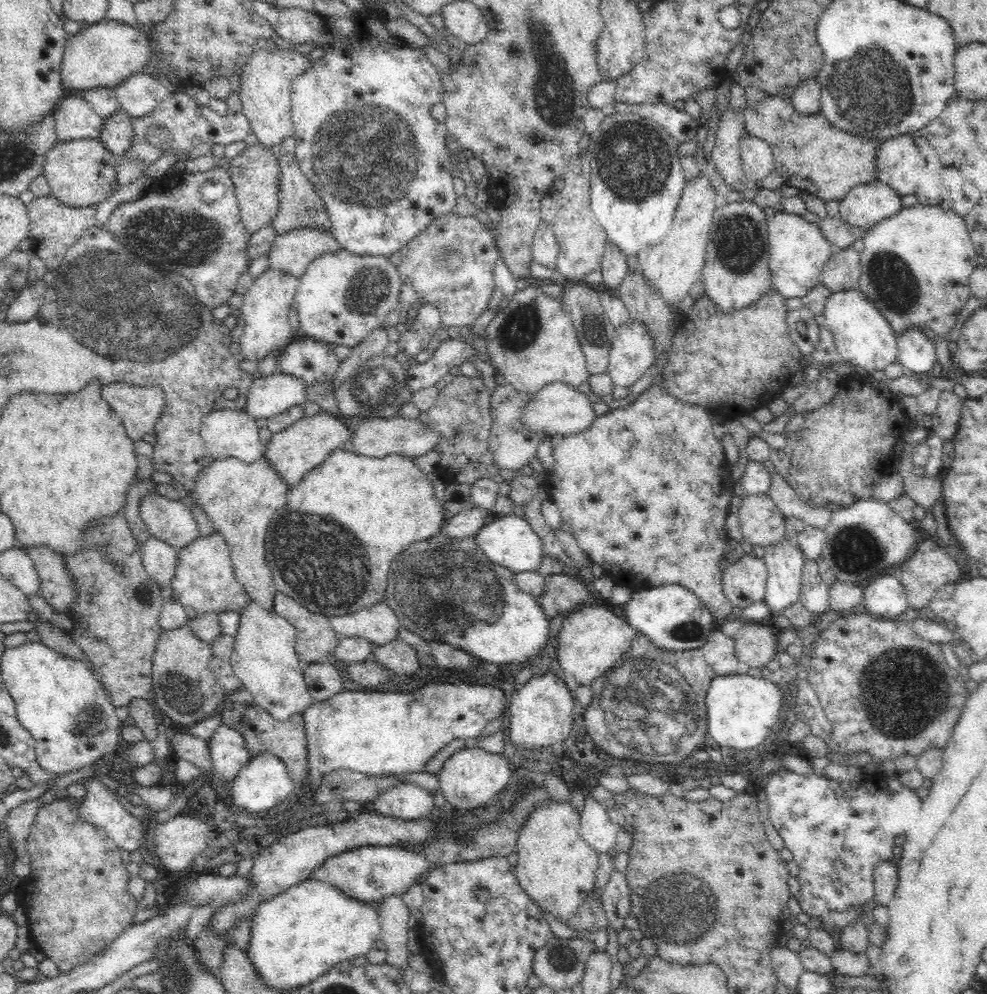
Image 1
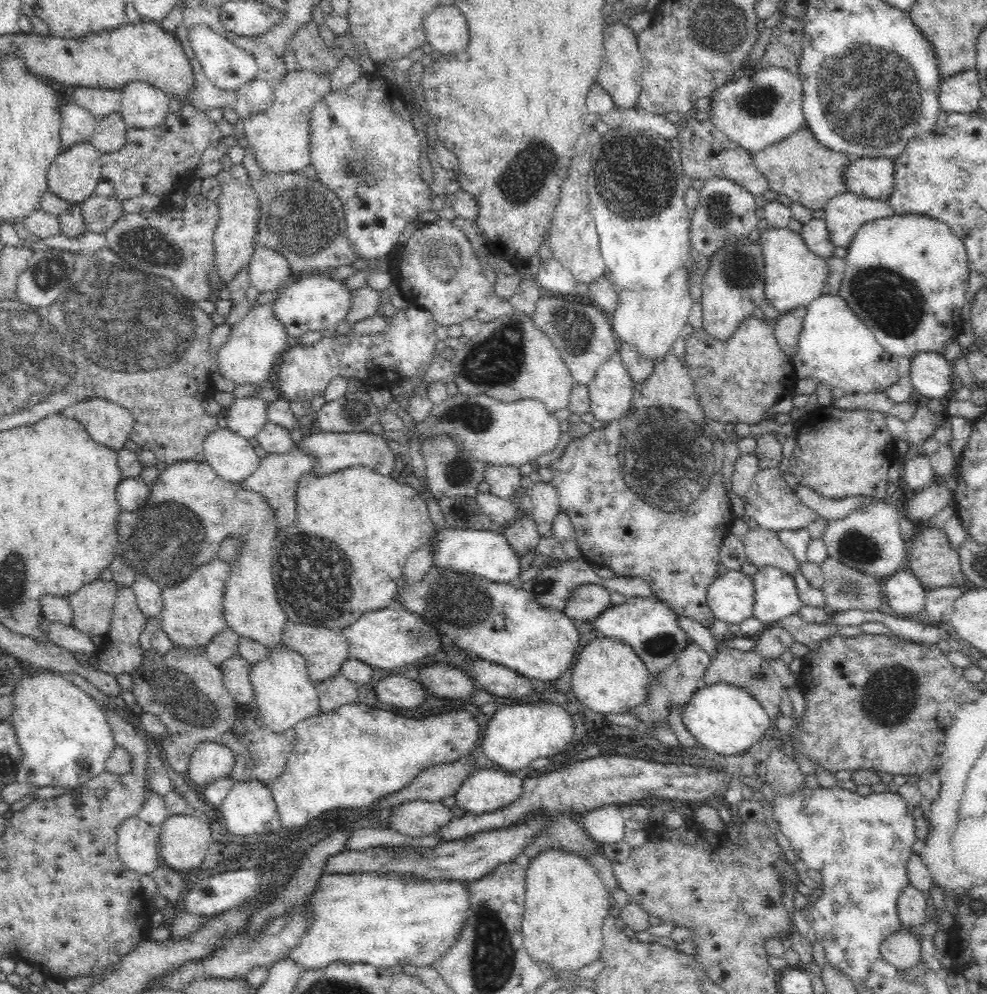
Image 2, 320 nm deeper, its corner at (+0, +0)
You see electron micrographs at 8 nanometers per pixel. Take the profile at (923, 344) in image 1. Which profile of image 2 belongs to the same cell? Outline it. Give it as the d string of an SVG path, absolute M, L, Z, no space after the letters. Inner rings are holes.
M918 352L912 356L909 377L922 396L942 403L952 396L957 381L952 356L938 352Z

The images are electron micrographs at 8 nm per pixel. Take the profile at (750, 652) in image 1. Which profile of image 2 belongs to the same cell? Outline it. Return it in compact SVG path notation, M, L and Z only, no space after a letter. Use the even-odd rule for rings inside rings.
M729 647L721 650L712 657L710 666L704 672L702 679L706 685L725 682L746 689L746 692L764 707L771 722L774 722L781 713L780 697L786 688L780 683L780 677L770 667L768 660L754 651L740 651Z

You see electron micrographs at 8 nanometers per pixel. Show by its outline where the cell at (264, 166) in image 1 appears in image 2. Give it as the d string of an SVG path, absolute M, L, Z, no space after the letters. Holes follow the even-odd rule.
M241 164L223 168L217 174L217 179L221 193L217 200L220 216L213 234L214 265L218 276L227 285L250 263L255 249L254 237L257 231L259 200L251 187L248 169Z

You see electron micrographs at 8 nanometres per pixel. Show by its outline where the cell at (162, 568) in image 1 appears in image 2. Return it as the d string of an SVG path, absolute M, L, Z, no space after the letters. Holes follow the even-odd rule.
M139 572L136 574L132 589L135 592L136 602L142 614L147 619L158 618L160 620L159 616L163 607L163 588L160 588L157 582L150 580L148 575Z

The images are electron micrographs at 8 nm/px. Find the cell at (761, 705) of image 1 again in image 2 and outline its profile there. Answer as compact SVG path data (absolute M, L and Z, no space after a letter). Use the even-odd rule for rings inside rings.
M725 682L699 687L692 695L690 702L687 702L682 709L681 717L690 734L698 741L699 745L722 758L746 753L754 743L763 740L763 735L772 723L764 707L751 694L748 694L746 689Z

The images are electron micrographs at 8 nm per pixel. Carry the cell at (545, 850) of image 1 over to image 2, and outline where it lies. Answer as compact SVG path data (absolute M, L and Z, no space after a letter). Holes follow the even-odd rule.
M550 848L550 850L542 850L540 854L536 854L534 858L530 858L529 865L526 869L526 880L525 880L525 912L522 919L522 934L524 937L523 944L531 956L532 960L538 962L543 962L546 966L549 966L553 970L553 974L560 971L566 970L578 970L586 964L594 962L594 960L600 959L600 952L603 947L603 932L602 926L604 919L609 915L608 910L610 910L610 894L602 880L598 877L598 871L596 868L589 863L588 859L580 856L579 854L572 854L571 852L564 852L563 850L556 850L555 848Z

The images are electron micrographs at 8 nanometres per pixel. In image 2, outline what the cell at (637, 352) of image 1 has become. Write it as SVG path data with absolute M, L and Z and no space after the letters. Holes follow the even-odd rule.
M618 351L600 364L587 387L589 412L604 425L626 414L635 391L635 384L625 371Z

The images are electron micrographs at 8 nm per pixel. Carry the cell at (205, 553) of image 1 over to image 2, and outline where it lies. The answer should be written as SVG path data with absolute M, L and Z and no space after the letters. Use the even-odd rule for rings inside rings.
M215 557L210 562L198 566L186 580L163 588L163 607L159 616L160 627L168 635L174 646L183 648L205 647L206 644L210 644L210 640L216 634L220 634L227 627L222 612L222 597L230 571L230 563Z

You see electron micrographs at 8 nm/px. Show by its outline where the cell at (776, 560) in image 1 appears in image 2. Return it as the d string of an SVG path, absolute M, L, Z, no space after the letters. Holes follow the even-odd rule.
M762 566L752 576L755 595L753 604L753 617L758 619L762 624L773 625L784 616L790 616L799 612L803 605L799 599L796 588L795 578L782 572L774 566Z

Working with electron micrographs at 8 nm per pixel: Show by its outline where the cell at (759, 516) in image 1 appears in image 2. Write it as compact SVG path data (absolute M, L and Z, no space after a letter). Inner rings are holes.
M758 526L755 529L749 529L741 542L745 549L746 560L757 568L774 566L790 576L793 576L799 568L799 562L782 545L777 531Z

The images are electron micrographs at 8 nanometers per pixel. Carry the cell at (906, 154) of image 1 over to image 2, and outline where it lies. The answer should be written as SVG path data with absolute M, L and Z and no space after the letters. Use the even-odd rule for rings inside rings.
M892 157L853 158L845 168L846 188L854 194L874 200L887 200L894 186Z

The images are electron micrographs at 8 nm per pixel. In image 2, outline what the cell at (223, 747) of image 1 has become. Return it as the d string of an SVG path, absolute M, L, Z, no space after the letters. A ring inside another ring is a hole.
M222 742L201 743L191 756L188 776L200 789L219 779L229 778L235 762L234 754Z

